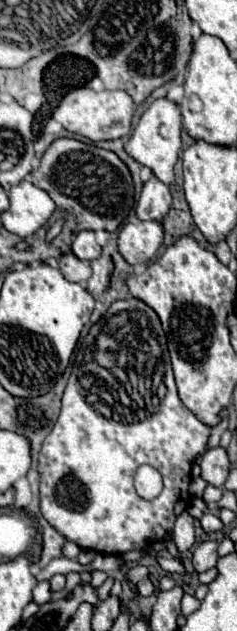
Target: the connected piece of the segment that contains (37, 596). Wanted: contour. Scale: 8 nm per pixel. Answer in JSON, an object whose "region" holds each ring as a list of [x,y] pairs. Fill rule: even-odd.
{"region":[[[39,581],[39,585],[33,589],[33,601],[37,605],[43,605],[51,599],[51,589],[49,589],[49,583],[47,581]]]}

